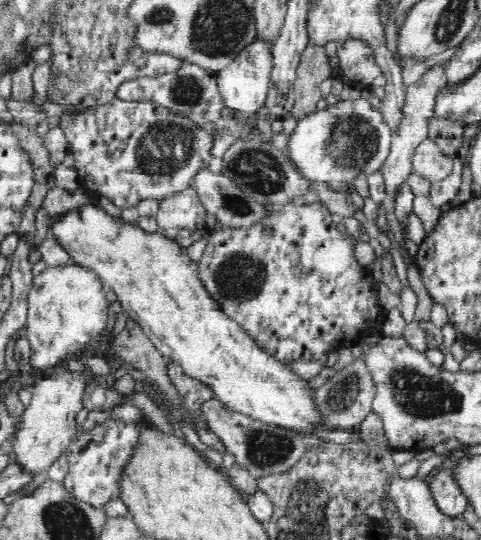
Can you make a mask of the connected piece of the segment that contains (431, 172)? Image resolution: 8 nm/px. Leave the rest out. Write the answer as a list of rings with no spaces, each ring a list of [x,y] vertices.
[[[429,136],[414,148],[410,159],[412,173],[431,181],[431,184],[444,180],[452,172],[452,162],[443,158],[439,145]]]

